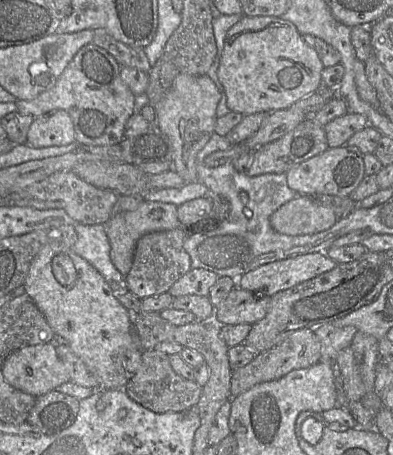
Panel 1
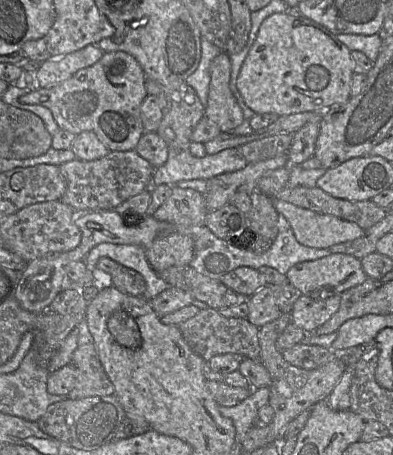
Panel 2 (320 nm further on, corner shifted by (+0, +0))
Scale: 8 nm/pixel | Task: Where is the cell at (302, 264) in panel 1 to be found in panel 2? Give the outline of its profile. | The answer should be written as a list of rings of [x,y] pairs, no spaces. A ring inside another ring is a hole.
[[[342,253],[300,262],[292,266],[285,275],[302,295],[314,299],[340,296],[342,292],[369,278],[360,259]]]

